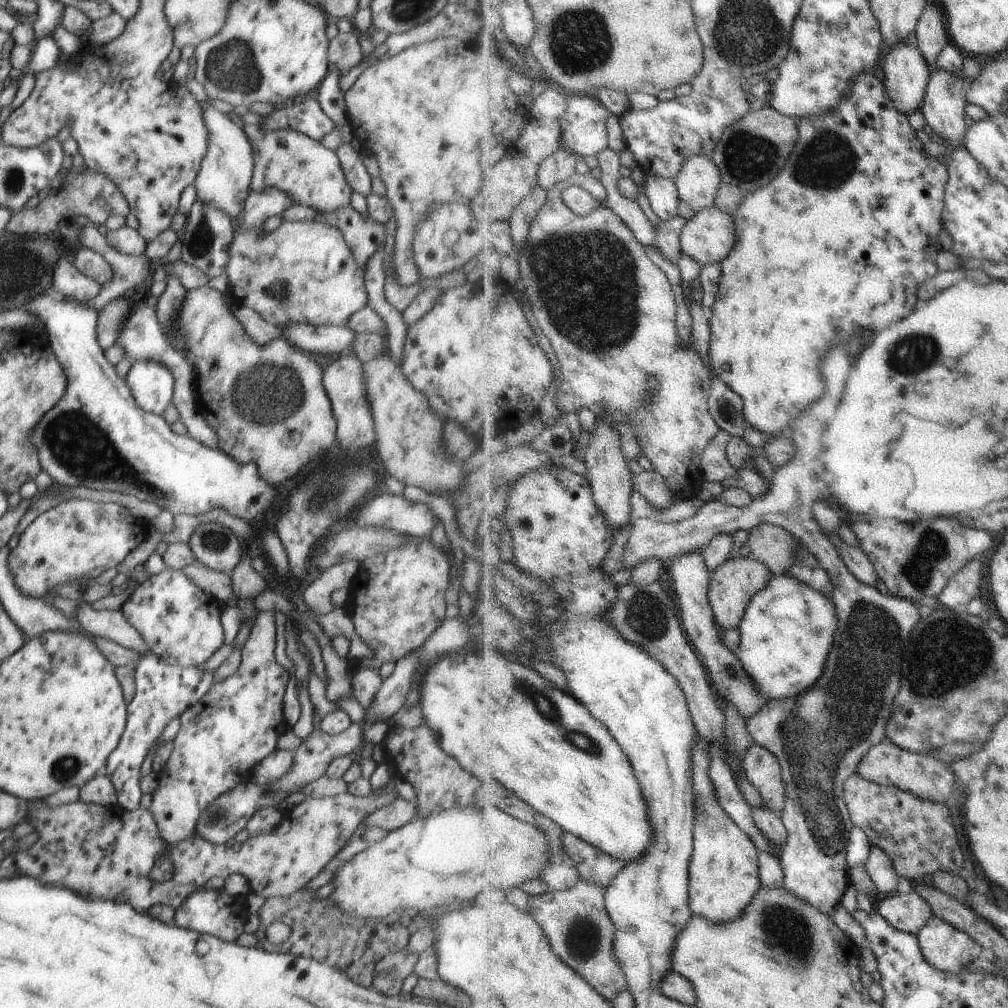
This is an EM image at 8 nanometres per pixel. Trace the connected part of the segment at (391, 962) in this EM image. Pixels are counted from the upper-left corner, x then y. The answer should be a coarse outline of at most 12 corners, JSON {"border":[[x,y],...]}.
{"border":[[406,948],[377,960],[372,986],[390,997],[402,983],[418,956]]}

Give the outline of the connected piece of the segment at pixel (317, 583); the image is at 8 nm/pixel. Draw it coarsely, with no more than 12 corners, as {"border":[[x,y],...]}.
{"border":[[361,563],[317,573],[303,593],[306,606],[317,615],[334,610],[330,594],[348,588]]}

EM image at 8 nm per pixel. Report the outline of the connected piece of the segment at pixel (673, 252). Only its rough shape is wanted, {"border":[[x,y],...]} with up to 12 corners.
{"border":[[682,215],[656,224],[655,250],[672,264],[685,254]]}

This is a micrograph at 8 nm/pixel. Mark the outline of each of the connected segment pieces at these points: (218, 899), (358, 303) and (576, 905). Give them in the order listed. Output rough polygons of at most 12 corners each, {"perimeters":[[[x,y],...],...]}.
{"perimeters":[[[221,889],[190,894],[175,925],[236,942],[236,898]],[[338,228],[232,234],[227,291],[274,326],[367,305]],[[601,884],[532,897],[554,952],[602,996],[630,988]]]}

